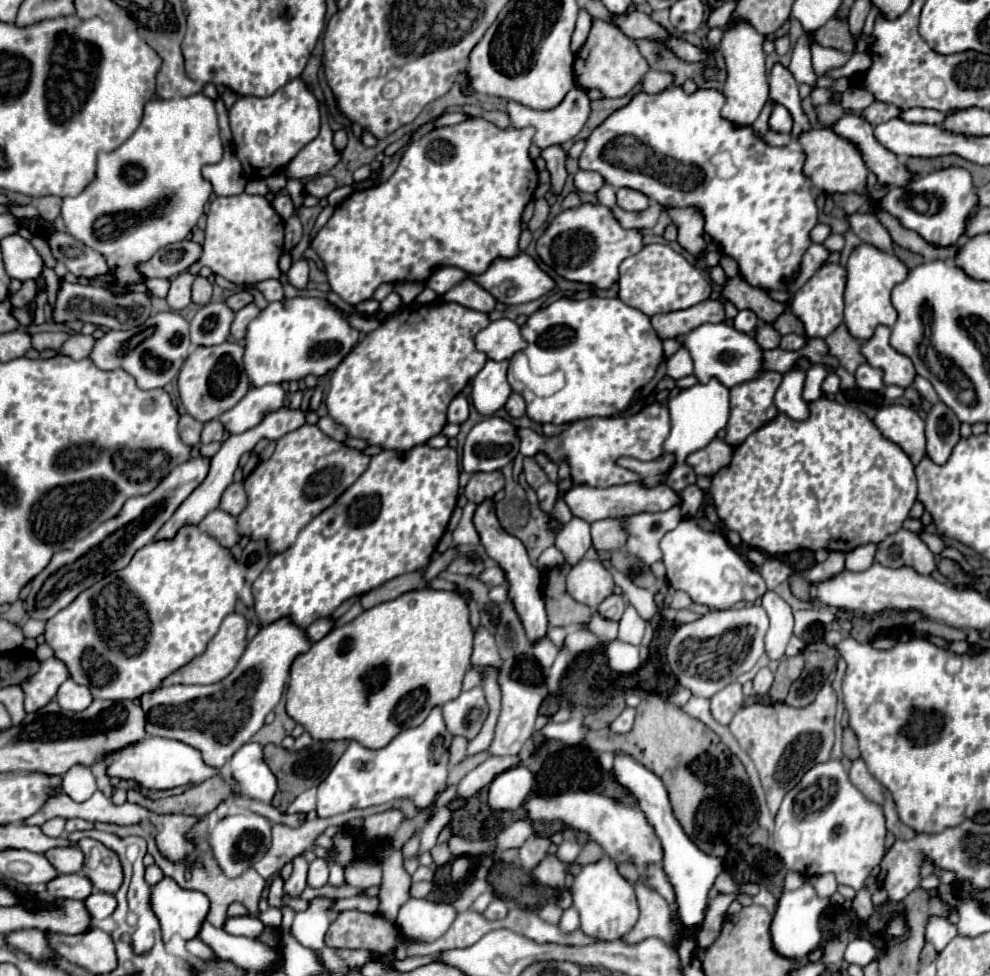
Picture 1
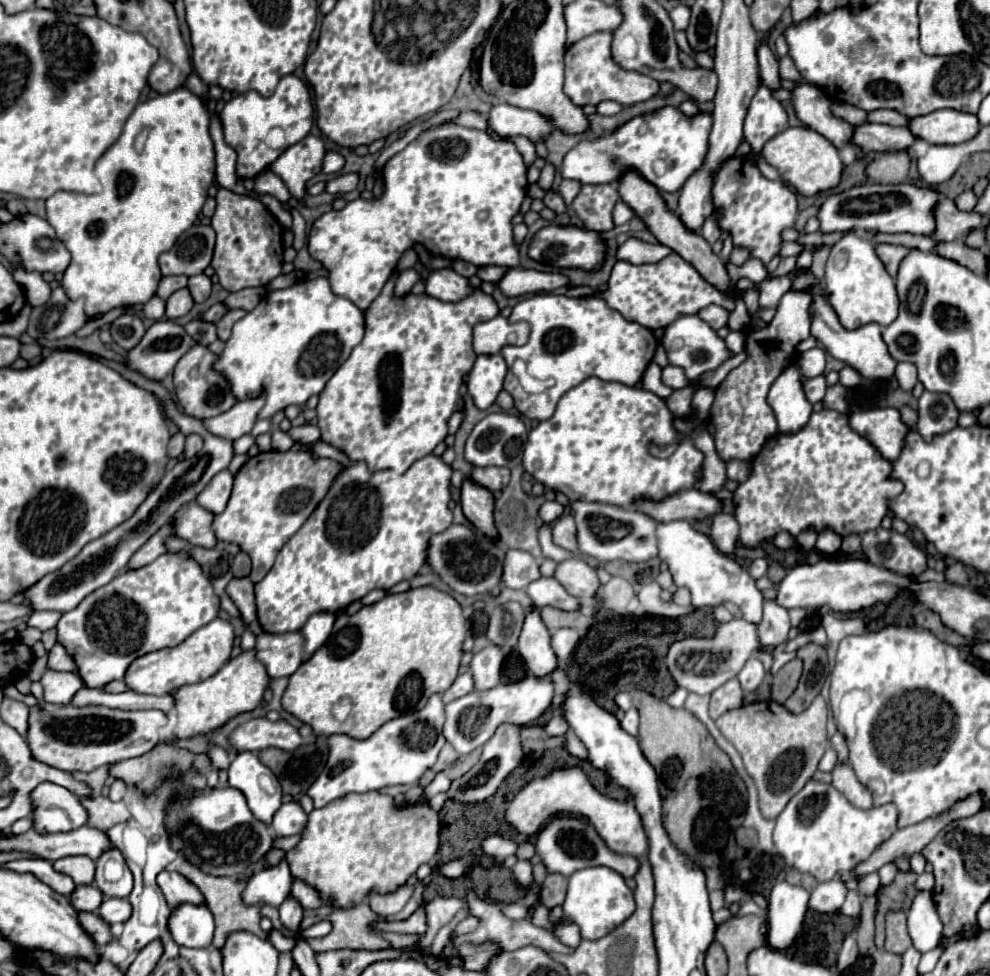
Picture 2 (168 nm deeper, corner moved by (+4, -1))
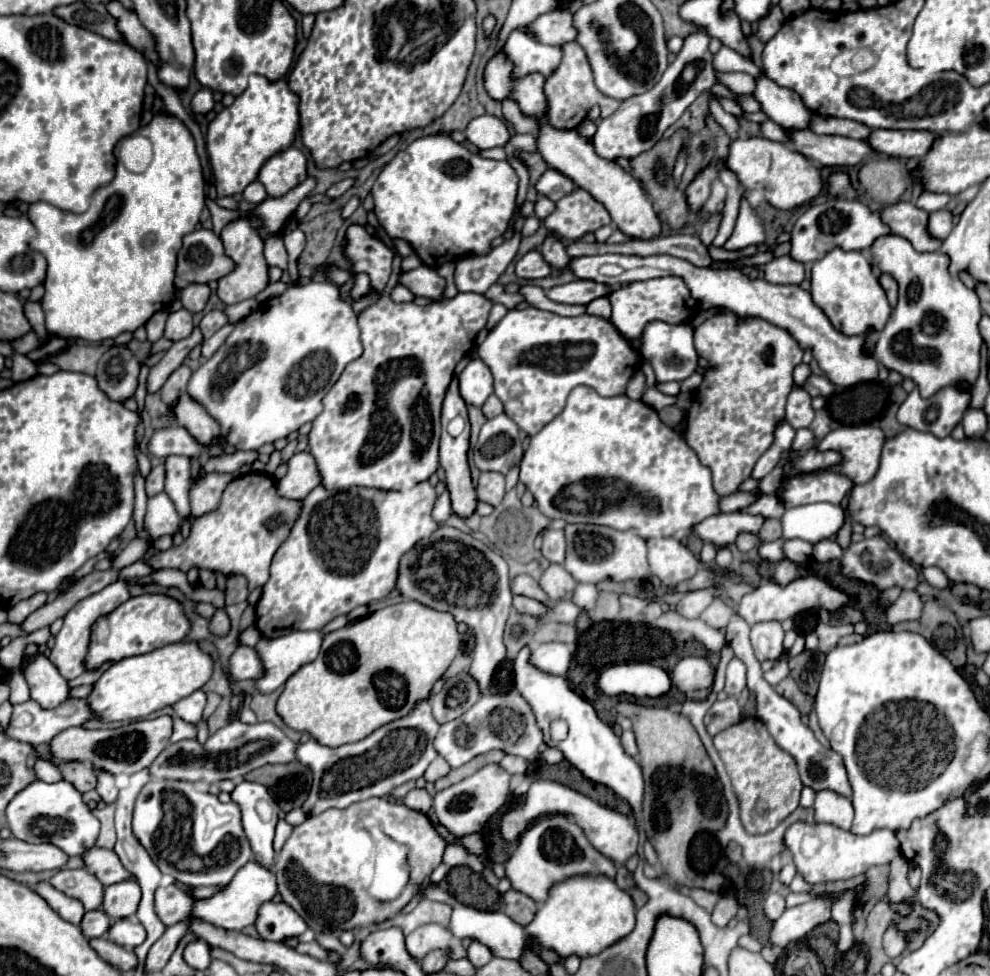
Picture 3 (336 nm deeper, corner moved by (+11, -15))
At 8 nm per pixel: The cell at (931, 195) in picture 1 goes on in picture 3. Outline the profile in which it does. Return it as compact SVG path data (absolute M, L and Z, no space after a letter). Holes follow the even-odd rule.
M829 200L817 206L811 206L793 226L791 232L791 258L797 262L815 262L821 260L827 252L833 248L841 248L845 252L849 250L869 250L873 242L881 236L891 234L891 228L881 220L881 210L871 208L863 200Z

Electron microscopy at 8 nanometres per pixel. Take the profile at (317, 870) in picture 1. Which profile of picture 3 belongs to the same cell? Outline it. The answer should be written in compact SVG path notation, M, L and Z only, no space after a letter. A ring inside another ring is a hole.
M267 902L259 910L259 920L255 922L257 932L263 940L281 942L287 936L299 936L307 930L305 920L285 902Z

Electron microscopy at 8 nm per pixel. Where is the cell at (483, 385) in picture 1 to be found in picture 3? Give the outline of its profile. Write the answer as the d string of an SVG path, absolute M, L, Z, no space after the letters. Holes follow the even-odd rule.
M471 360L459 376L459 390L465 404L483 406L485 400L493 394L493 376L483 360Z

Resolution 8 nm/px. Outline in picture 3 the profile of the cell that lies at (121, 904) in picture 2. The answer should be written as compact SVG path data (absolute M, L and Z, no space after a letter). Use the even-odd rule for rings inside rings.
M127 916L127 918L111 922L111 926L107 930L107 938L127 950L133 950L135 946L139 946L145 940L145 932L143 932L143 926L139 924L139 920L135 920L135 916Z

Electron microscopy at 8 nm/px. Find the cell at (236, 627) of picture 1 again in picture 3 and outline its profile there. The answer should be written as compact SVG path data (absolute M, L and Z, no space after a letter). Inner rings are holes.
M185 640L143 656L131 656L127 660L121 660L119 664L111 664L93 686L87 702L103 722L137 720L179 702L195 690L201 690L211 676L213 658L203 652L197 642Z

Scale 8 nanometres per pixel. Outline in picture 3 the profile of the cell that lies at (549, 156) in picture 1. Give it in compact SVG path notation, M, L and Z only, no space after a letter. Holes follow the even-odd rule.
M549 232L545 242L541 244L541 254L543 258L553 266L553 268L563 268L569 262L565 244L561 242L561 238L555 232Z

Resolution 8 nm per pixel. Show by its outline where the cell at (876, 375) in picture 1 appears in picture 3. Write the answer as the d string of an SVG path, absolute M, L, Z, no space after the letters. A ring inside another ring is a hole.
M811 376L805 384L805 390L811 394L811 396L823 396L823 398L829 398L833 392L835 392L835 386L831 384L831 380L827 376Z

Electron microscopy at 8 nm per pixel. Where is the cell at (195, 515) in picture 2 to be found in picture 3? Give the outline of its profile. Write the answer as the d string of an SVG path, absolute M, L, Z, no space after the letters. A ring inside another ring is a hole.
M165 492L149 498L147 514L145 514L145 528L153 538L175 536L181 530L181 516L177 514L175 506L171 504Z

